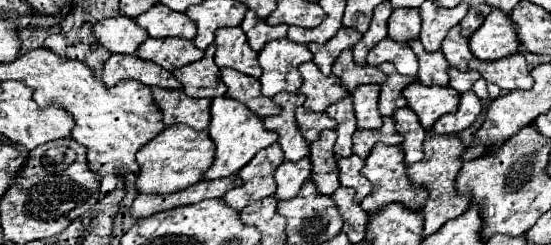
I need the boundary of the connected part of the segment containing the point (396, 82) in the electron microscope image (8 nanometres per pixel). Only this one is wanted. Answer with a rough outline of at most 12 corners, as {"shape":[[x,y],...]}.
{"shape":[[380,64],[388,80],[380,92],[382,116],[392,116],[404,106],[402,90],[414,82],[402,76],[394,64]]}

